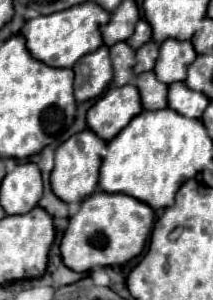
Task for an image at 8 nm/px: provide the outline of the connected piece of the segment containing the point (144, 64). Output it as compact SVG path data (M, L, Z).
M155 42L143 44L143 48L137 50L137 62L133 66L133 72L141 74L141 72L153 70L155 62L157 62L157 56L159 56L159 46Z

